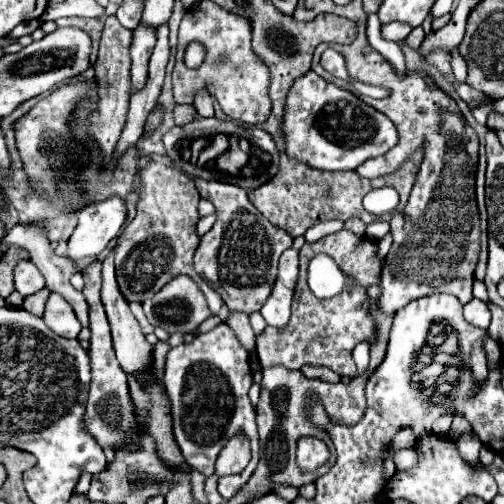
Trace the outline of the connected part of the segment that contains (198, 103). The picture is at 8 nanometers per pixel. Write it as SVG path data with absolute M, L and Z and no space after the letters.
M203 89L195 95L193 105L195 106L199 116L209 118L214 116L213 103L214 98L206 89Z

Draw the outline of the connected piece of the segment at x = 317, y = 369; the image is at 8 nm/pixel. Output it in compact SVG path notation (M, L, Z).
M303 366L301 372L307 376L307 378L321 378L325 382L339 382L339 374L335 374L333 370L325 368L325 366Z

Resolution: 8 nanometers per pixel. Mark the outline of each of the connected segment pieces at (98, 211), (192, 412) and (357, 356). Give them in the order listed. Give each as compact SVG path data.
M119 196L93 202L77 212L77 228L67 242L67 256L77 262L81 258L99 258L109 242L115 240L127 220L125 202Z
M219 324L211 332L195 336L189 344L179 344L167 352L163 378L173 418L173 436L185 462L205 478L215 474L215 460L227 438L243 432L251 440L253 458L241 474L221 476L219 492L231 498L251 476L259 462L259 432L255 422L255 406L247 392L253 384L249 370L249 354L237 342L227 324Z
M361 342L361 344L357 344L353 348L353 360L357 364L359 374L363 374L367 370L367 366L369 366L369 344L367 342Z

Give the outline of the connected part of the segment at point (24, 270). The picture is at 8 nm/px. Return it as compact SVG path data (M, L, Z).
M21 260L15 266L13 282L15 282L15 288L19 290L19 294L25 294L25 296L29 296L31 292L37 292L39 288L45 286L45 280L43 280L39 268L31 260Z

